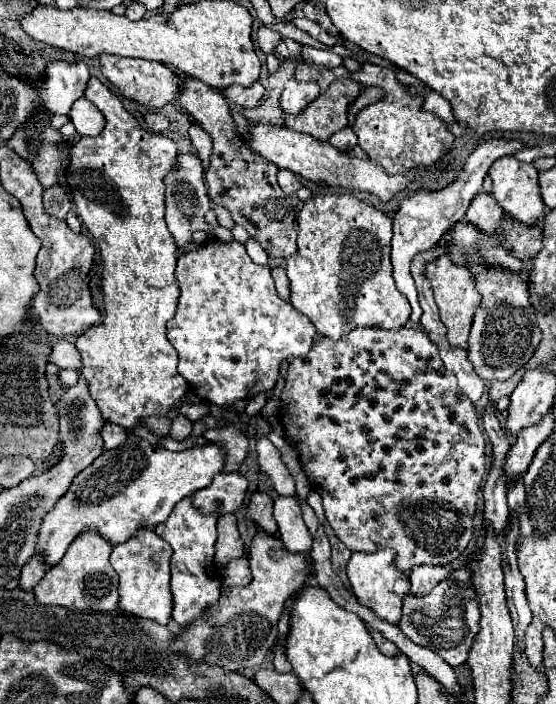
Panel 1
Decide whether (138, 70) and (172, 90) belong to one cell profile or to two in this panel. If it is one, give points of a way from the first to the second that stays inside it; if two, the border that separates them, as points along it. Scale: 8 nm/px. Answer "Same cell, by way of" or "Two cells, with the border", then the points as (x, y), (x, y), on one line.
Same cell, by way of (153, 81)

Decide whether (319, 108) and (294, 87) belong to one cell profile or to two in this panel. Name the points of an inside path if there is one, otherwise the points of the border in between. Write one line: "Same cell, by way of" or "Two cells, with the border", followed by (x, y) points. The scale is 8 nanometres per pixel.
Two cells, with the border (284, 113), (300, 114), (300, 111), (303, 111), (308, 106), (308, 103), (311, 103), (314, 99), (316, 99), (316, 97), (319, 97), (321, 94)

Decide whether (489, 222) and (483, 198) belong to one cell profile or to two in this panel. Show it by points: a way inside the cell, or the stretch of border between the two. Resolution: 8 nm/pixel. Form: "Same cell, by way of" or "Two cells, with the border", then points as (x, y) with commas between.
Same cell, by way of (482, 210)

